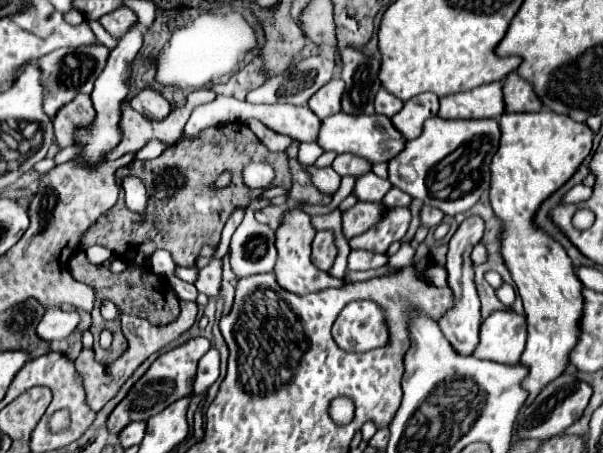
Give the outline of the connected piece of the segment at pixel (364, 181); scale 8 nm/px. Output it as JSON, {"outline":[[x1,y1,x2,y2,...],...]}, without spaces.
{"outline":[[370,172,370,174,364,174,356,180,354,194,362,202,380,202,390,188,392,188,390,180,378,178,374,172]]}

